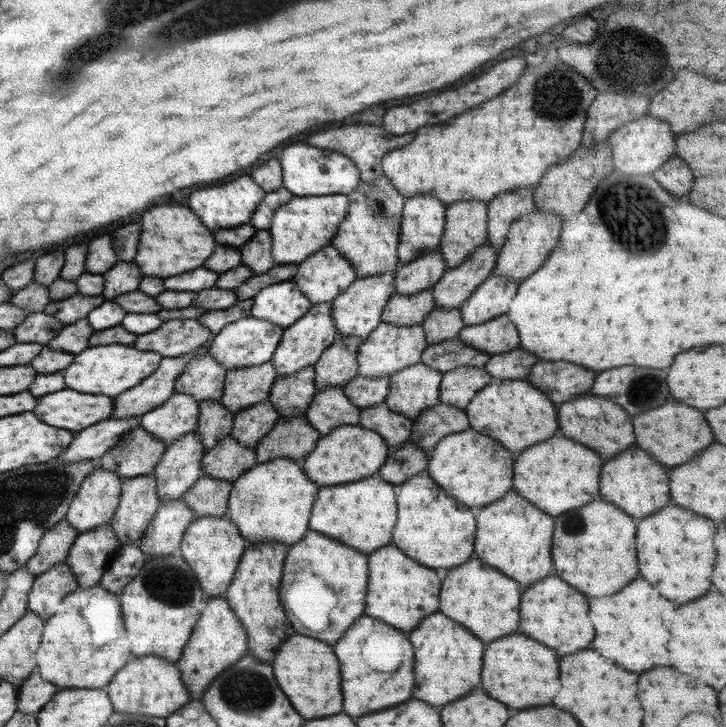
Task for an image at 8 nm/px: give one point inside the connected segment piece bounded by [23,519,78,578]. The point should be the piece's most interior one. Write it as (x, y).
(53, 547)

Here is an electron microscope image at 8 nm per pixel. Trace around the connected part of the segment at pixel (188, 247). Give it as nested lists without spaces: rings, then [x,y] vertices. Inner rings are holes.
[[[155,206],[141,216],[135,266],[144,276],[167,278],[199,268],[217,246],[213,234],[185,206]]]

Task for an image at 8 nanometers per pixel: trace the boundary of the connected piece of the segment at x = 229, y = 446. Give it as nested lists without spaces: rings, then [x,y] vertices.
[[[229,436],[209,451],[204,451],[200,463],[201,474],[232,483],[243,471],[256,464],[255,451],[240,446]]]

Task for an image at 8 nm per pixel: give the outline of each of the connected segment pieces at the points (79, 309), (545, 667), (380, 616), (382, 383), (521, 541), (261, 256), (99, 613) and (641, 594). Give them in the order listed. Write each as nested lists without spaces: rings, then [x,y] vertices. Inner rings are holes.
[[[75,293],[65,300],[59,302],[49,301],[45,306],[43,312],[56,317],[63,325],[73,324],[75,320],[81,320],[93,308],[97,308],[104,298],[99,296],[83,296],[83,294]]]
[[[521,634],[501,636],[489,642],[483,652],[483,670],[481,670],[481,688],[491,698],[497,698],[507,708],[523,710],[525,706],[543,706],[549,704],[553,694],[559,690],[559,670],[557,656],[547,646],[533,642]]]
[[[391,543],[367,556],[367,588],[364,614],[406,633],[417,627],[419,621],[438,610],[439,578],[429,567],[405,556]]]
[[[357,375],[341,388],[344,395],[356,407],[366,409],[384,403],[388,394],[389,378],[364,378]]]
[[[513,491],[501,495],[501,498],[474,513],[474,558],[493,566],[495,570],[501,570],[501,574],[519,582],[521,588],[537,582],[537,578],[545,578],[551,572],[551,516],[537,510],[529,501],[525,501]]]
[[[257,230],[243,246],[238,248],[241,262],[253,275],[267,272],[275,262],[271,256],[271,234],[268,230]]]
[[[99,585],[77,588],[65,595],[56,606],[56,610],[43,624],[39,648],[35,652],[36,670],[41,679],[55,685],[59,690],[66,688],[101,688],[109,684],[113,676],[127,661],[133,661],[135,655],[127,650],[124,638],[123,619],[119,608],[118,595]]]
[[[633,580],[609,596],[589,598],[587,604],[589,620],[595,630],[595,640],[591,642],[591,648],[601,650],[603,654],[603,648],[599,646],[605,646],[605,652],[609,654],[613,664],[619,664],[637,674],[653,666],[669,666],[669,652],[665,648],[665,642],[669,642],[671,636],[667,632],[667,624],[663,624],[661,618],[665,618],[665,606],[673,604],[659,596],[657,588],[653,588],[645,580]]]

